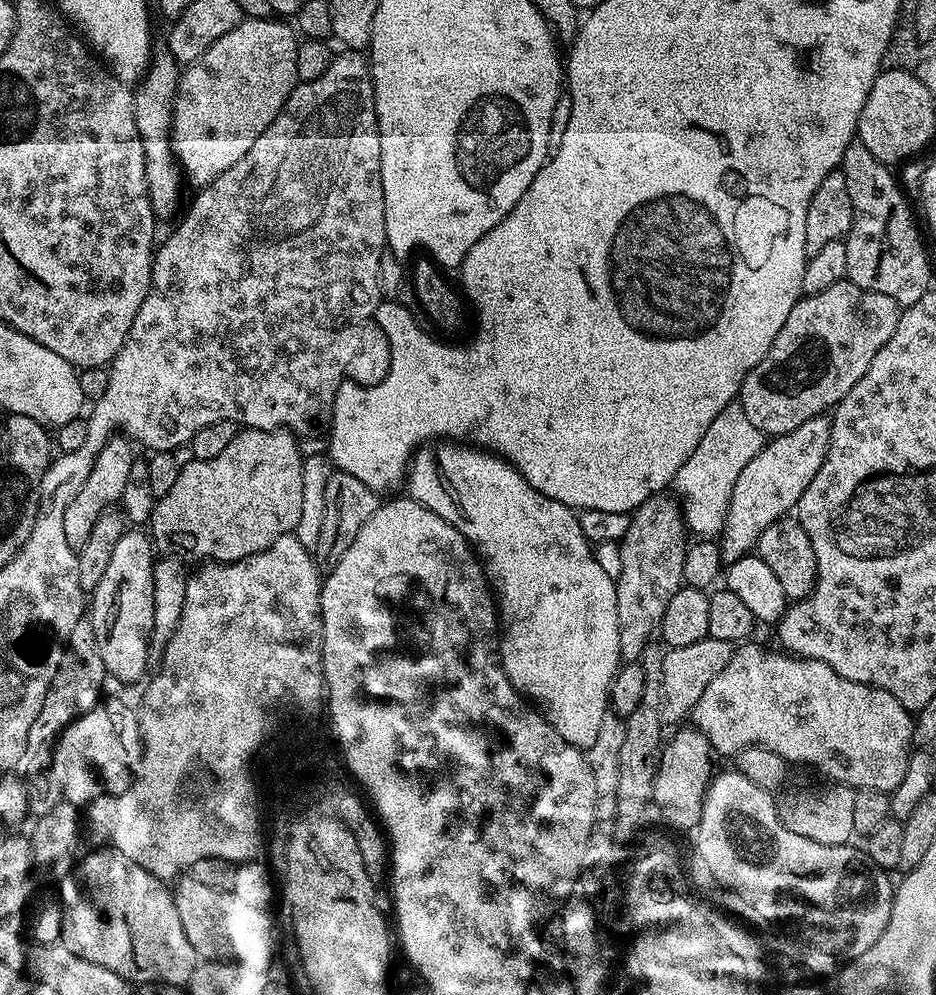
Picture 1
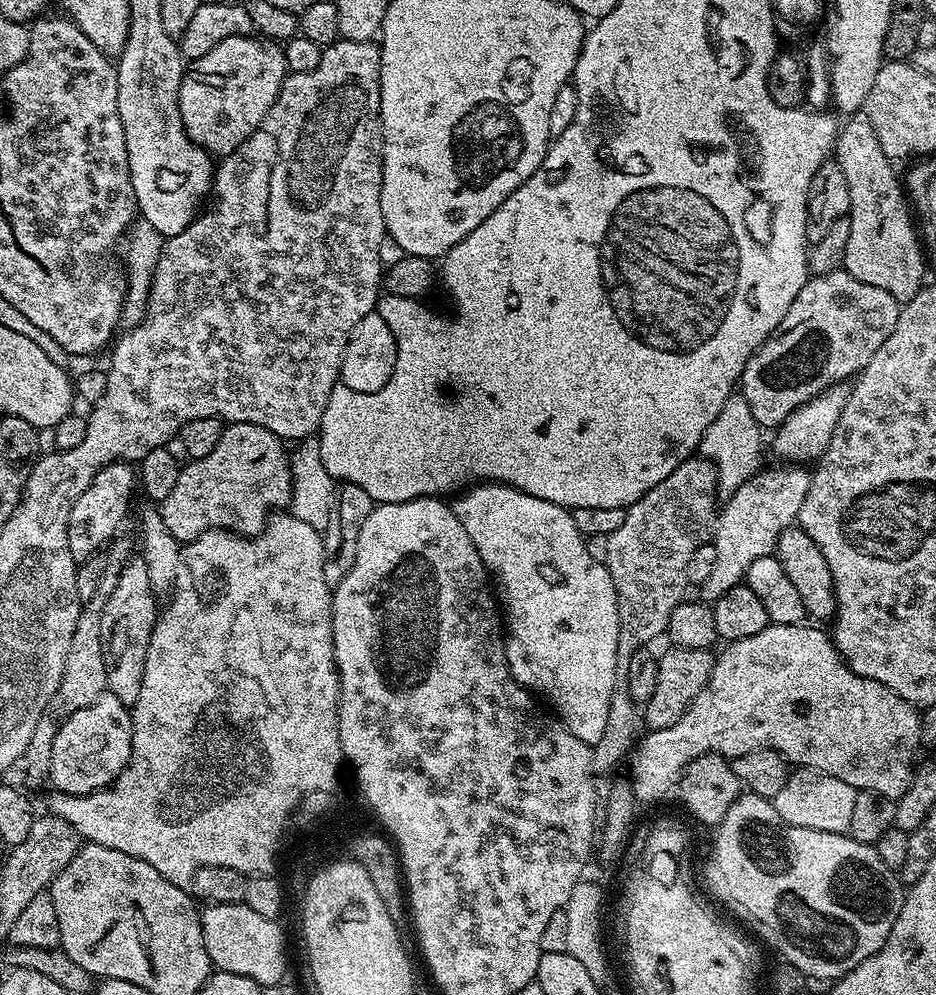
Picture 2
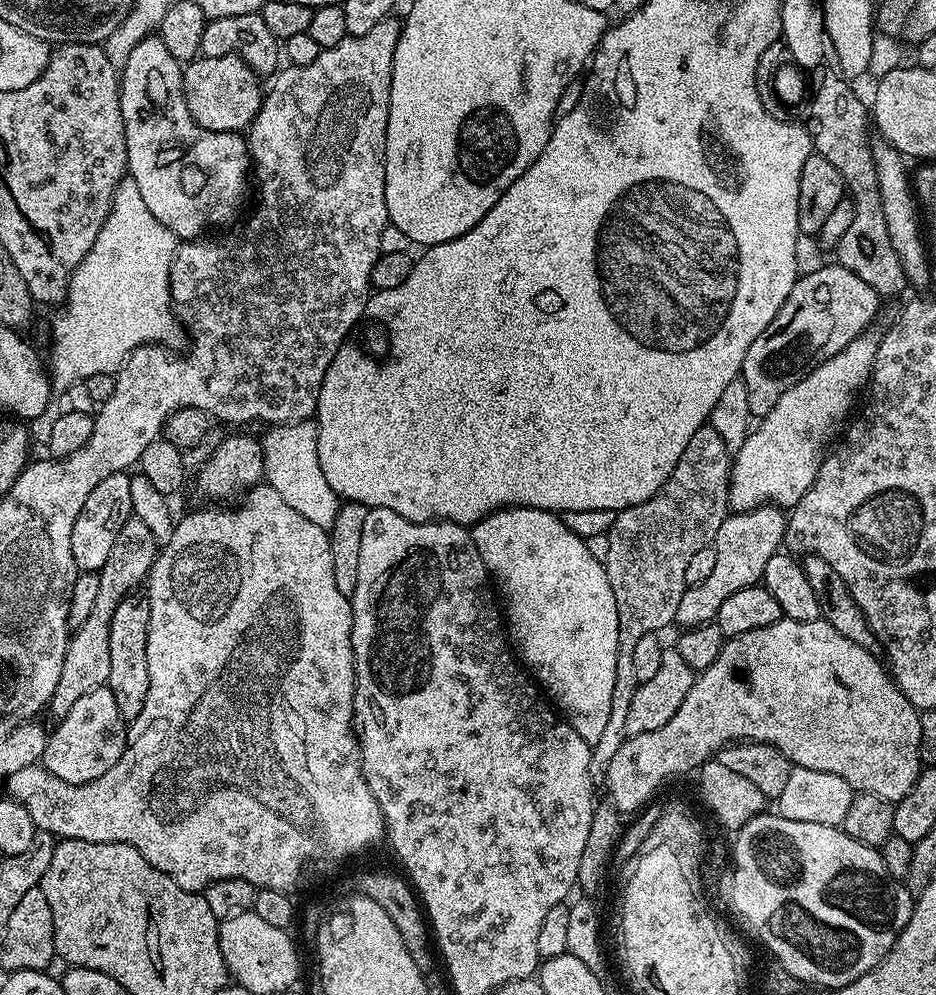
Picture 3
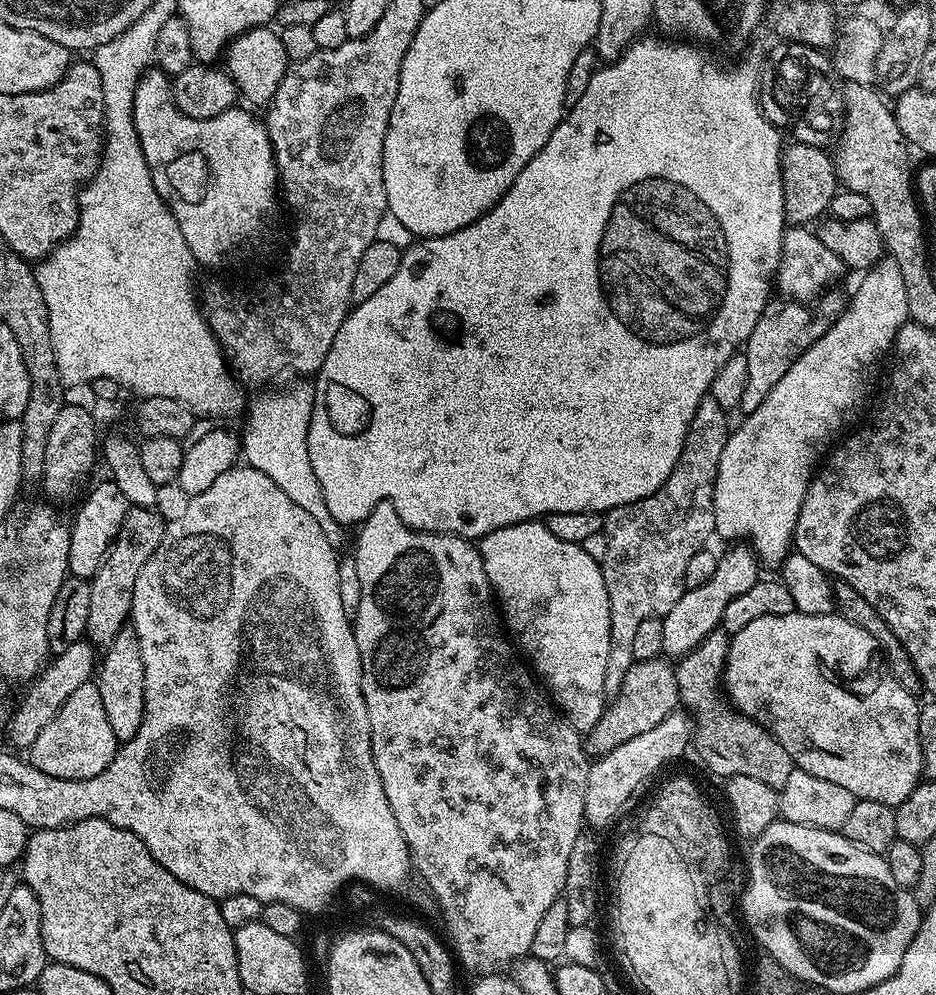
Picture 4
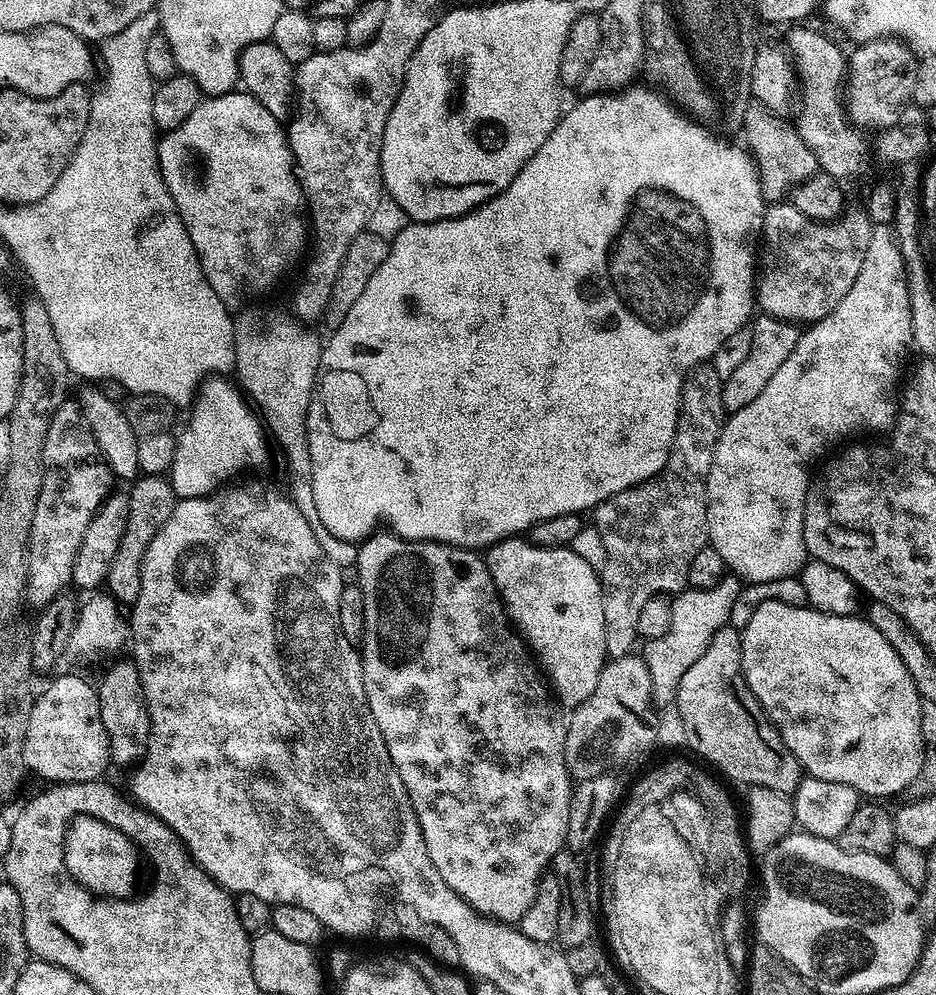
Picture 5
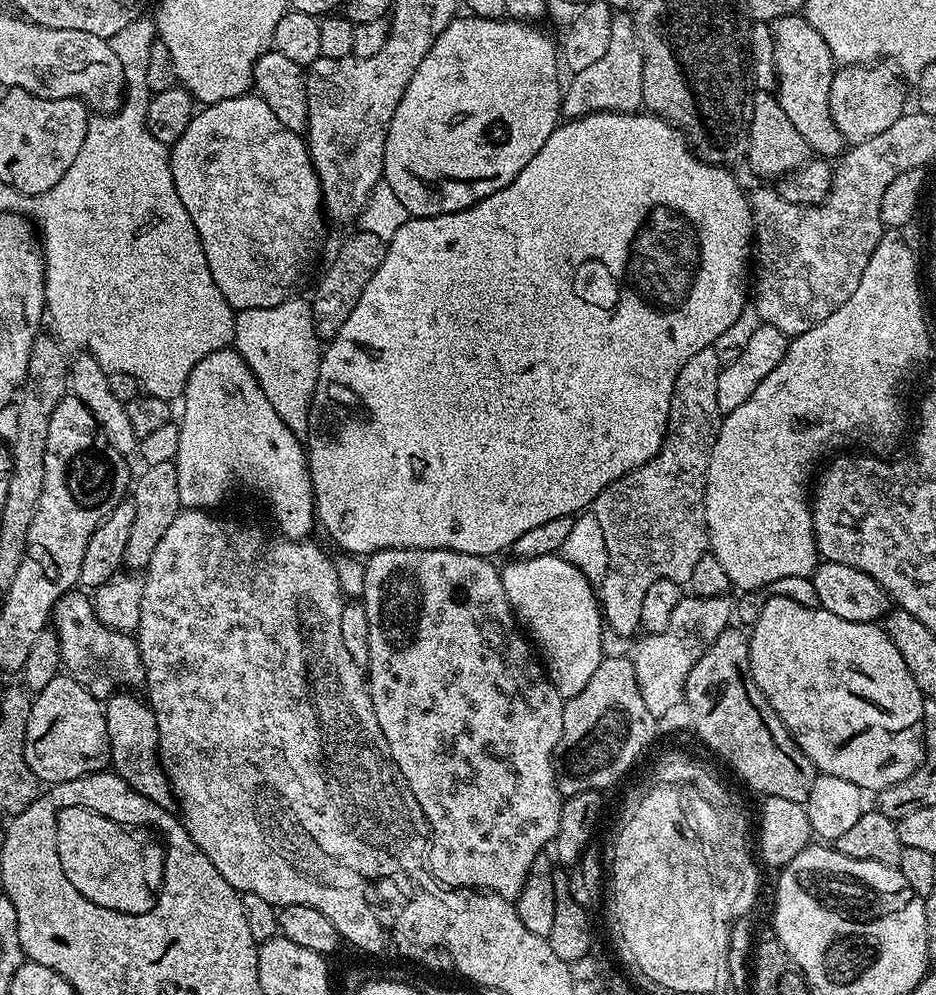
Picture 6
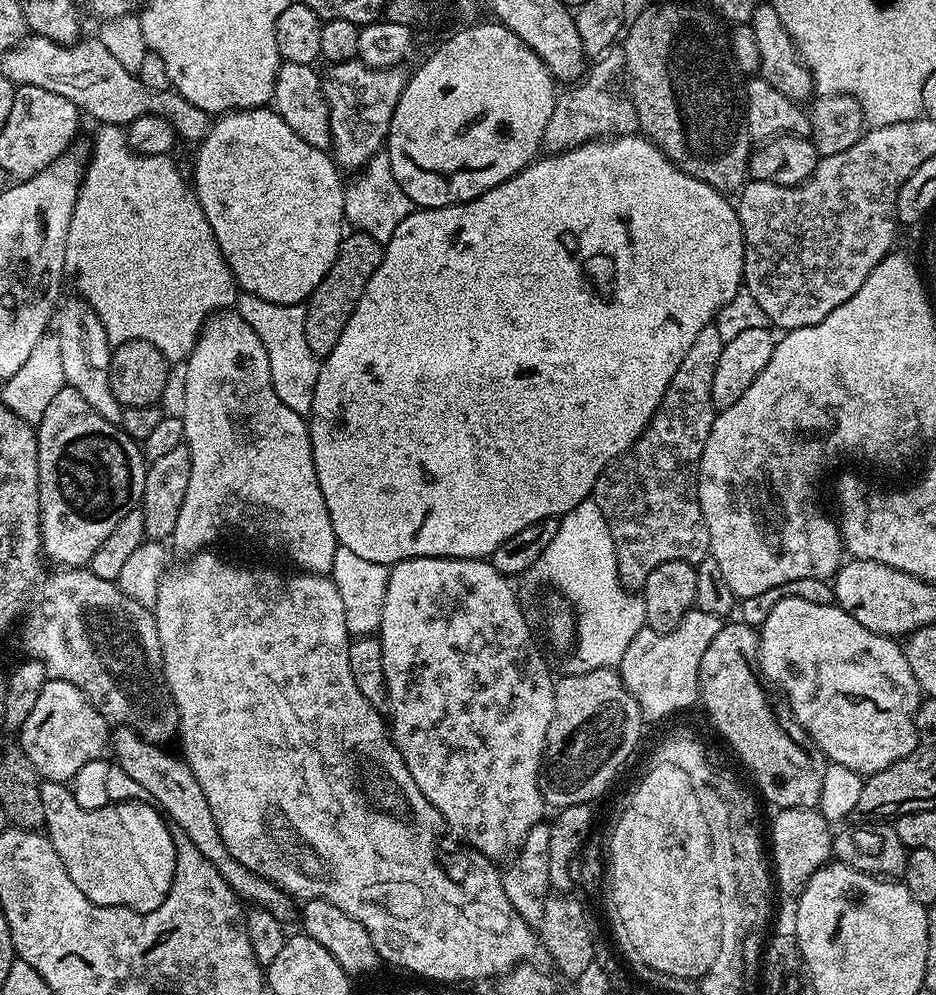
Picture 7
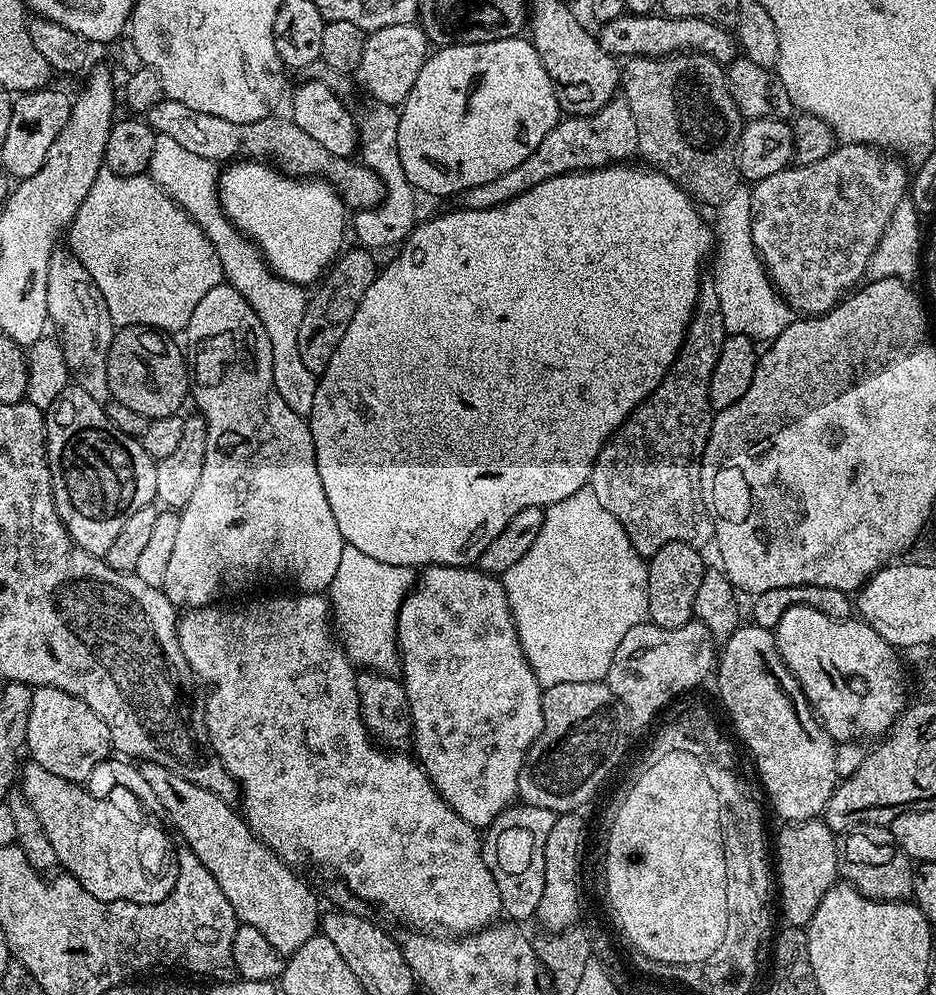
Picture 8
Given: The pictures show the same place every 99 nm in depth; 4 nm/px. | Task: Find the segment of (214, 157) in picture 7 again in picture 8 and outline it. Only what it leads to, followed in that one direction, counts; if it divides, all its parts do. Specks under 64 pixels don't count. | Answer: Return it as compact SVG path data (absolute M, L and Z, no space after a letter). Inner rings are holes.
M240 158L225 168L218 176L218 191L228 221L259 248L277 276L291 284L315 285L345 247L346 205L335 188L319 178L287 176L256 158Z

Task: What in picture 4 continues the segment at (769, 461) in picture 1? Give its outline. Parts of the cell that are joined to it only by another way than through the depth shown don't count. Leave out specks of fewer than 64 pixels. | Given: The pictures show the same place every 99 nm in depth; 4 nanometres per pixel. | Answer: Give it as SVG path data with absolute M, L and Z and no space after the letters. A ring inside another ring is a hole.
M736 542L725 552L718 555L718 566L714 566L714 578L697 588L687 589L674 606L670 606L668 613L662 617L662 646L663 655L668 658L679 658L687 652L693 652L697 646L714 629L720 627L720 619L726 611L726 606L738 594L750 590L762 576L762 565L755 552L744 542Z

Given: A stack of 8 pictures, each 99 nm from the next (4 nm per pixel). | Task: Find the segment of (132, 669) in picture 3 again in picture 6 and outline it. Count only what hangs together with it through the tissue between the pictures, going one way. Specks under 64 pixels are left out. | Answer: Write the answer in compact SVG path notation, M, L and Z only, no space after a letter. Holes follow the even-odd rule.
M121 690L108 697L104 704L104 717L111 771L117 772L127 784L134 786L138 794L150 797L158 806L171 809L174 804L172 783L160 764L158 722L152 709L141 697L139 700L131 691Z

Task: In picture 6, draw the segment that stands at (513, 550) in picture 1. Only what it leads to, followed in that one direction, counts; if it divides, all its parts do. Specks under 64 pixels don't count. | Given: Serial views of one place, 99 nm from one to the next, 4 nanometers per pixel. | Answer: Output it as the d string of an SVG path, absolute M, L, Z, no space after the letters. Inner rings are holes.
M560 554L525 560L512 558L509 561L508 565L500 568L500 577L506 590L506 598L512 607L512 615L530 633L531 643L542 657L548 678L558 690L558 694L563 700L569 700L571 696L576 696L582 691L586 682L590 682L591 675L594 674L594 670L598 670L600 661L606 655L604 633L602 634L602 630L604 631L602 609L597 589L593 581L585 578L580 568L575 568Z

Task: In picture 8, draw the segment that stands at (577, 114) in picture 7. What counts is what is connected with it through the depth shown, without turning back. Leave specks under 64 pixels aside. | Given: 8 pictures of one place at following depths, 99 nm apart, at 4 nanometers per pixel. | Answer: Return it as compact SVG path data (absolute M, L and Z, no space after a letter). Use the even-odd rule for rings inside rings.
M614 98L599 112L591 112L589 116L565 115L550 130L550 134L538 142L538 150L534 150L526 162L514 166L514 170L506 170L506 174L494 178L494 182L482 182L482 186L466 190L462 193L462 204L470 210L490 210L538 186L538 182L567 176L570 172L590 172L593 168L623 164L631 161L631 156L635 157L637 153L638 122L634 122L627 100Z

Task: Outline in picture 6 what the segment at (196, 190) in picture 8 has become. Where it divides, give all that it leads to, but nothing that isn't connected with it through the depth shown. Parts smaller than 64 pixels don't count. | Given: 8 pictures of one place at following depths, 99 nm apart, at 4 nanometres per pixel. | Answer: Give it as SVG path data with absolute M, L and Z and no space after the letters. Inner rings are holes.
M307 299L283 300L278 306L255 308L236 312L236 325L254 334L257 348L239 345L238 351L250 366L252 373L258 378L266 398L270 398L270 406L286 426L298 437L308 431L308 419L312 413L312 399L320 373L320 357L322 341L316 335L312 306Z

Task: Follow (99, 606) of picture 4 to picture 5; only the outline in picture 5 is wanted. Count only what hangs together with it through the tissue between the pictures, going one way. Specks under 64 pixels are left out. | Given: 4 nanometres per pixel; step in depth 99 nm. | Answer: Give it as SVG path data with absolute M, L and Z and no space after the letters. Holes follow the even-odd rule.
M141 475L131 485L128 492L130 514L126 518L126 534L122 534L118 554L114 554L114 562L110 562L106 581L106 588L109 588L107 591L113 601L124 606L136 603L140 593L140 567L144 561L144 555L150 542L154 542L154 534L158 534L158 530L162 530L166 526L166 518L170 518L170 514L174 514L177 499L176 491L172 489L171 479L164 476Z

